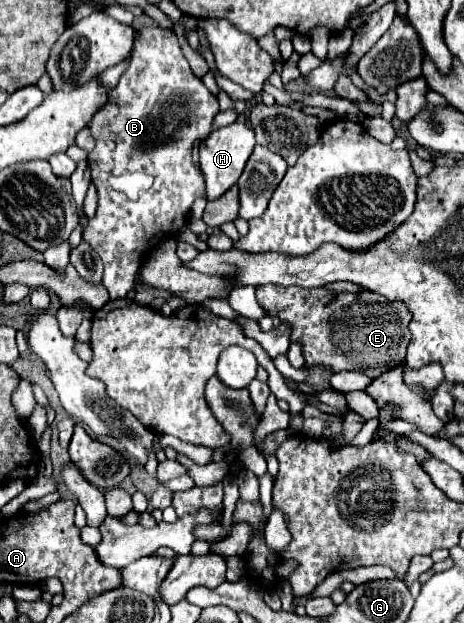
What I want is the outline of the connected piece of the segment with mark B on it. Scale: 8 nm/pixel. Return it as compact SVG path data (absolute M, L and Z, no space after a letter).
M142 26L136 30L136 38L134 38L134 48L132 48L132 54L130 54L130 64L128 68L122 72L120 76L120 82L116 88L110 90L110 96L108 96L108 104L94 116L94 120L90 122L90 132L94 136L94 150L90 152L88 156L88 166L92 170L92 184L96 186L98 190L98 210L96 210L96 216L88 222L88 228L84 232L84 240L100 254L102 262L104 262L104 286L110 294L110 300L118 300L118 298L126 298L126 294L134 288L134 276L136 276L136 270L142 266L142 262L146 260L146 256L156 248L156 244L160 240L166 240L166 238L174 238L178 234L178 230L186 224L188 220L188 212L194 204L194 200L198 196L204 196L204 176L202 172L192 164L192 146L196 140L204 140L210 130L212 130L212 120L214 116L218 114L218 100L210 94L210 90L204 86L204 82L200 78L194 76L194 72L190 70L190 64L188 60L184 58L182 50L180 50L180 44L178 44L178 36L172 32L172 30L164 30L164 28L158 28L158 26Z

